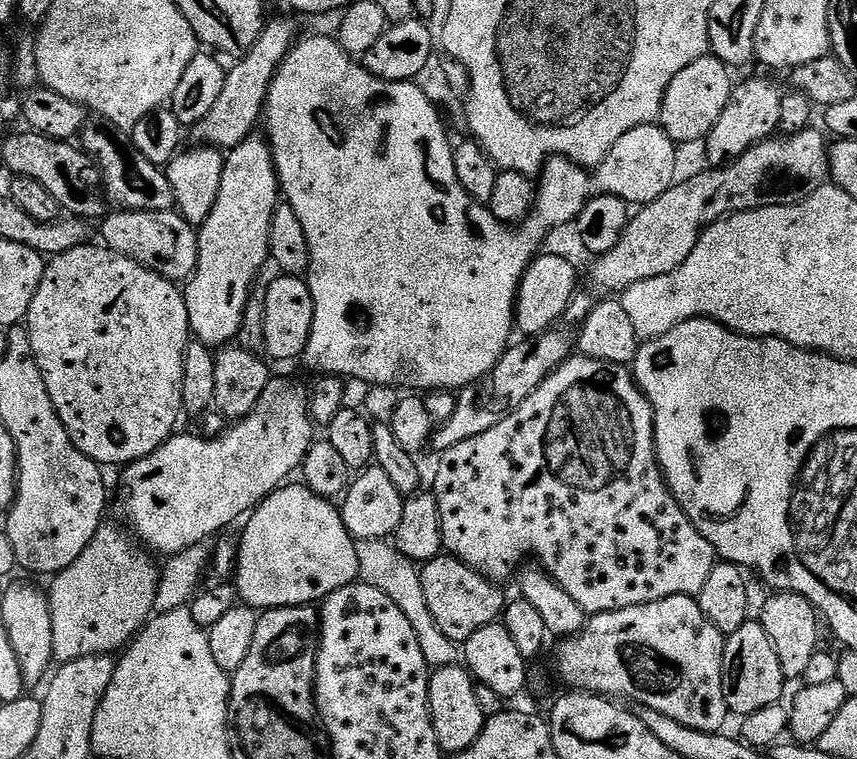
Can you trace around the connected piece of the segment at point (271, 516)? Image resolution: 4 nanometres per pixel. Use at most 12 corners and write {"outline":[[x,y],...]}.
{"outline":[[303,483],[247,517],[236,595],[302,608],[357,583],[340,509]]}

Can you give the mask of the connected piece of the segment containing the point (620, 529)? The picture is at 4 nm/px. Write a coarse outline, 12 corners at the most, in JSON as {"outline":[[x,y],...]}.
{"outline":[[579,354],[439,453],[444,552],[584,613],[718,562],[633,373]]}

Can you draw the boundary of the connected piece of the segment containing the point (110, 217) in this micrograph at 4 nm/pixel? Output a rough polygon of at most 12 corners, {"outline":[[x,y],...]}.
{"outline":[[112,210],[99,239],[173,282],[196,273],[179,212]]}

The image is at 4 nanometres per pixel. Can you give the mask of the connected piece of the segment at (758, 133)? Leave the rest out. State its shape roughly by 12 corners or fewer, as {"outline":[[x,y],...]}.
{"outline":[[737,83],[702,147],[725,168],[780,126],[781,89]]}

